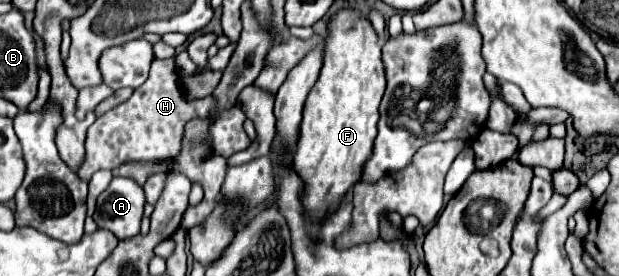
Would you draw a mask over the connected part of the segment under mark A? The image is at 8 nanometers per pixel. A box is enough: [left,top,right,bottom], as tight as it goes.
[94,177,144,239]

